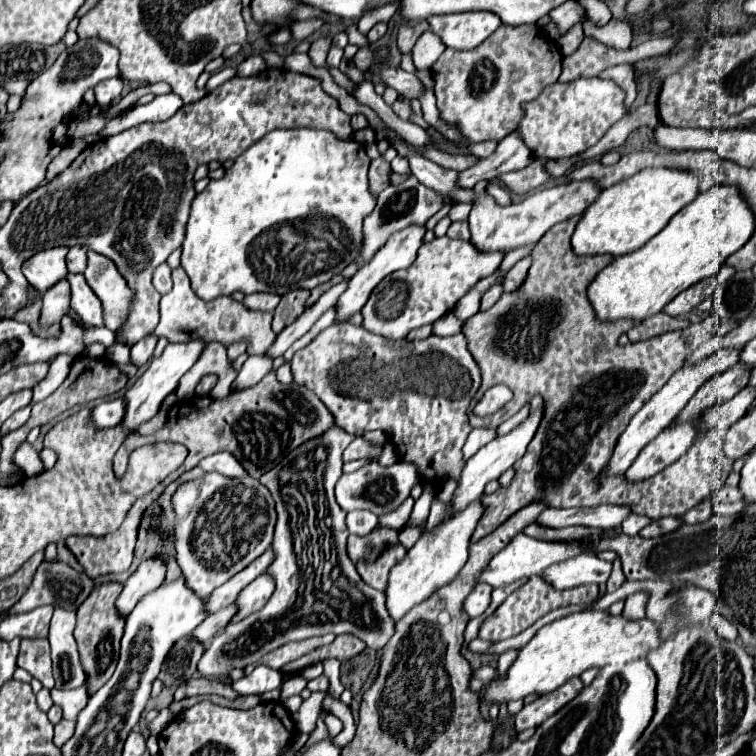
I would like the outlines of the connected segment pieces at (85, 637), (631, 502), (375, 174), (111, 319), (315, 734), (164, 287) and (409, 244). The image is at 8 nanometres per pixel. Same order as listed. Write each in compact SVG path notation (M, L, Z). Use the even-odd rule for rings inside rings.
M108 582L100 584L94 588L94 592L86 598L86 602L78 608L78 624L74 630L74 638L78 642L78 652L80 652L80 662L82 670L86 674L86 690L88 696L96 694L98 688L102 688L110 676L116 670L118 664L118 652L120 652L120 638L124 632L124 620L116 614L114 600L120 594L122 584Z
M572 216L554 224L532 248L532 266L520 290L504 292L492 308L476 312L462 326L468 348L482 372L478 394L484 394L496 384L506 384L514 392L514 398L492 416L476 418L470 410L468 420L472 428L496 428L536 394L544 398L544 416L528 444L528 452L514 462L516 478L510 486L480 498L484 506L484 522L488 524L480 522L476 526L472 542L490 534L516 510L534 500L544 500L554 508L629 505L632 512L654 520L680 516L710 496L716 484L726 478L732 464L732 460L724 458L716 446L716 430L709 430L696 438L694 446L678 462L662 470L662 478L652 476L638 484L626 482L624 476L596 480L598 472L610 460L616 440L626 430L630 418L674 372L680 370L680 366L684 366L684 360L710 336L712 324L710 318L706 318L684 330L620 346L620 334L628 332L636 322L618 320L614 324L604 324L596 320L586 288L596 274L610 264L612 256L576 256L572 252L570 236L578 220L580 216ZM714 452L718 452L716 462L712 462ZM706 474L714 476L698 478ZM490 508L504 508L504 512L494 510L488 514Z
M382 158L372 160L370 174L368 174L368 184L370 184L370 190L374 192L374 196L380 194L388 186L388 176L390 176L390 164L384 162Z
M88 252L88 268L84 272L88 286L102 302L104 310L104 326L116 330L126 314L132 300L132 290L116 270L114 262L102 254Z
M320 718L320 720L316 722L316 728L312 730L312 734L310 734L310 738L308 738L308 742L306 742L304 748L310 748L310 746L314 746L314 744L318 744L318 742L322 742L322 740L328 740L328 738L330 738L330 736L328 736L328 730L326 730L322 718Z
M164 262L160 264L156 270L154 270L154 288L160 292L160 294L166 294L170 292L172 288L172 278L170 278L170 266Z
M410 226L410 228L406 228L406 230L400 230L400 232L392 234L392 236L388 238L388 242L376 252L376 256L374 256L368 264L364 264L364 266L352 276L352 280L350 280L346 292L338 298L338 302L336 302L336 306L334 306L334 308L336 308L336 322L338 322L338 324L346 324L352 314L356 314L356 312L360 312L360 310L364 308L364 302L368 300L370 292L378 286L378 282L380 282L384 276L388 276L388 274L392 274L392 272L396 272L396 270L408 268L408 266L414 262L416 252L418 252L418 248L420 248L420 244L422 244L424 232L426 232L424 226Z

